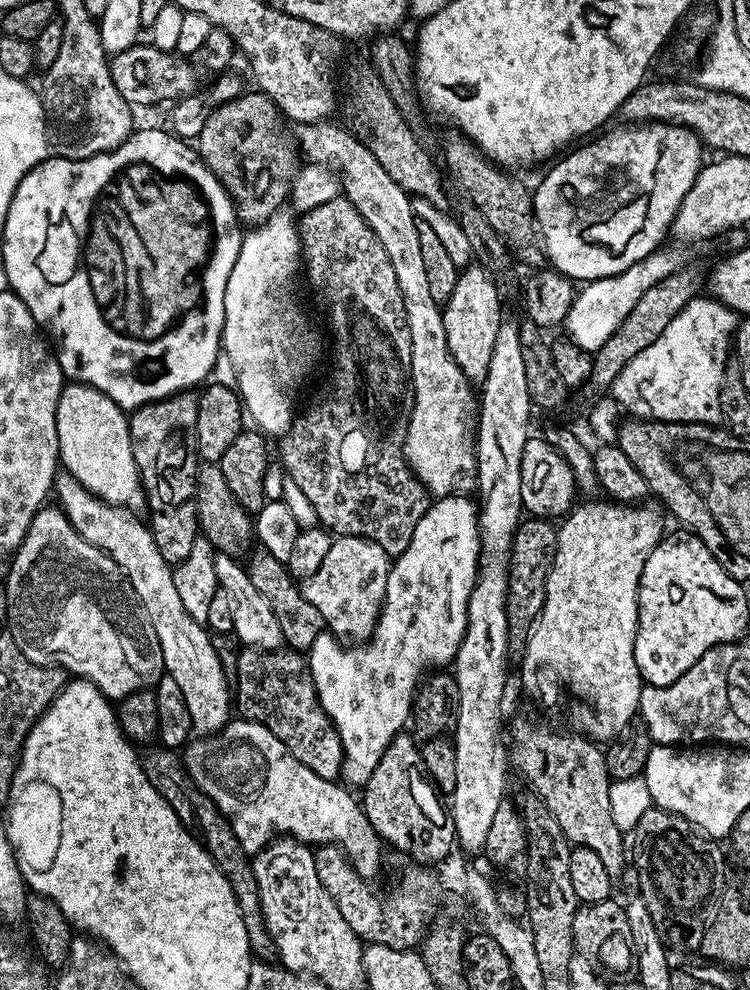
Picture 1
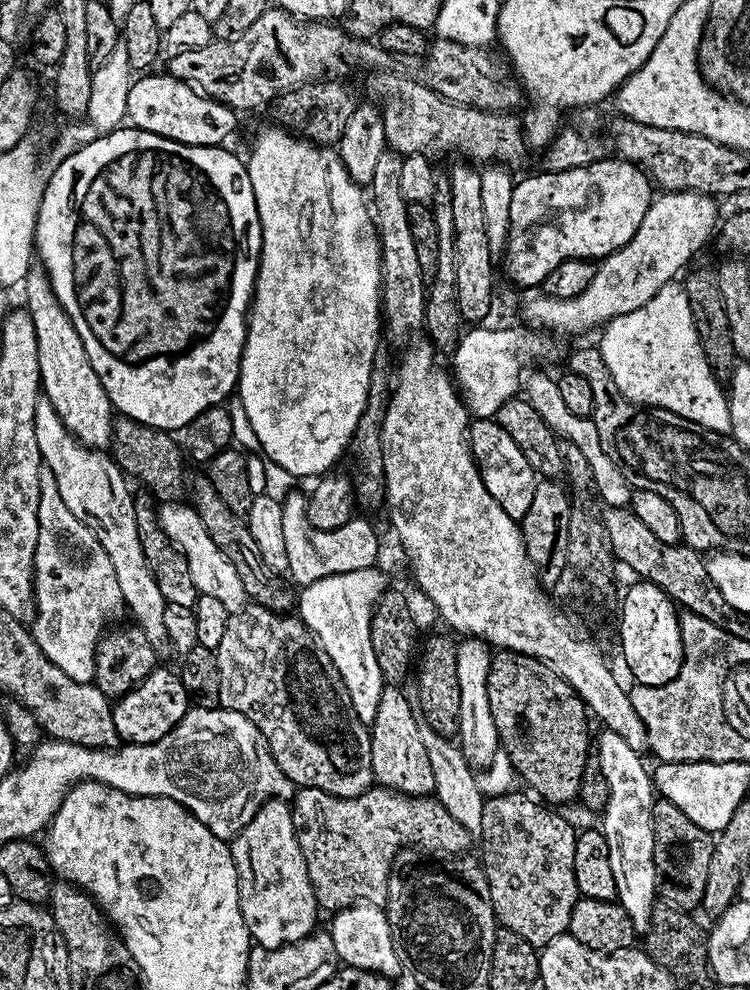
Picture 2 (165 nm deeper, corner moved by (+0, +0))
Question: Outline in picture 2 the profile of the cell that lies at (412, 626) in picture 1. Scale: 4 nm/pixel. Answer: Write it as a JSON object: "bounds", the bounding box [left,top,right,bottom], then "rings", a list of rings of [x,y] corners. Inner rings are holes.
{"bounds":[298,567,386,725],"rings":[[[379,567],[359,568],[323,576],[318,582],[303,585],[298,596],[298,615],[316,637],[316,643],[330,654],[354,706],[354,714],[363,724],[371,725],[378,714],[378,698],[386,681],[378,666],[374,646],[370,642],[372,610],[386,591],[384,576]]]}

